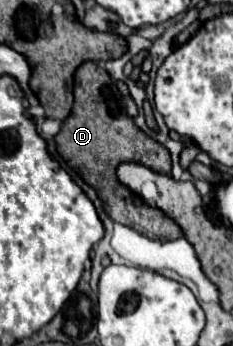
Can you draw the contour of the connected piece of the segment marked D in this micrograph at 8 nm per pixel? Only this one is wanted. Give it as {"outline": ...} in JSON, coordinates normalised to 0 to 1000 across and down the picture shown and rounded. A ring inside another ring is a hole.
{"outline":[[[365,176],[330,194],[330,205],[313,217],[322,292],[305,309],[305,332],[270,350],[262,379],[236,390],[245,442],[288,465],[288,477],[322,500],[339,500],[365,517],[365,529],[382,529],[416,552],[425,575],[451,592],[459,621],[476,621],[485,639],[545,650],[545,656],[579,662],[588,673],[631,679],[639,691],[691,691],[691,697],[760,691],[785,673],[742,633],[725,633],[682,604],[674,604],[674,616],[665,616],[665,604],[648,610],[648,598],[631,598],[631,592],[597,592],[597,604],[588,604],[588,592],[571,592],[562,552],[502,523],[494,488],[528,465],[622,477],[674,500],[734,500],[734,454],[700,419],[682,419],[665,402],[631,396],[605,373],[579,367],[579,355],[571,355],[571,344],[554,344],[545,321],[511,321],[528,309],[502,286],[485,286],[494,292],[485,303],[468,298],[476,327],[459,321],[459,303],[433,280],[433,251],[459,246],[468,234],[476,228],[468,228],[459,205],[433,205],[391,176]],[[494,321],[511,321],[511,327],[494,327]]]}

